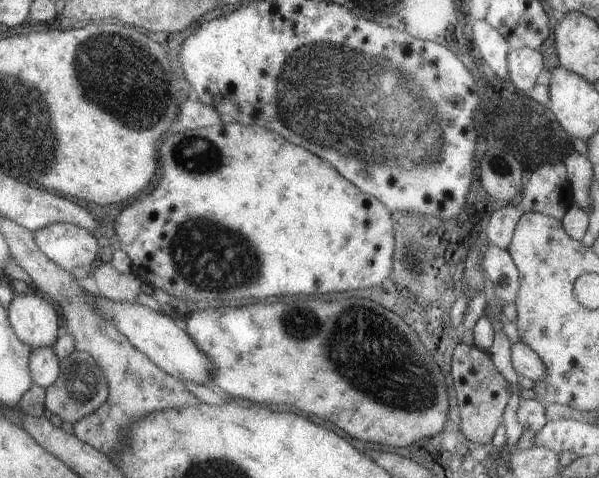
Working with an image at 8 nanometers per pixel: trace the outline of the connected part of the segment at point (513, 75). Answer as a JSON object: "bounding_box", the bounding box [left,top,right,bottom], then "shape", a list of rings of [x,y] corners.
{"bounding_box":[506,47,542,91],"shape":[[[530,47],[510,48],[506,54],[508,77],[518,90],[530,91],[541,74],[542,55]]]}

